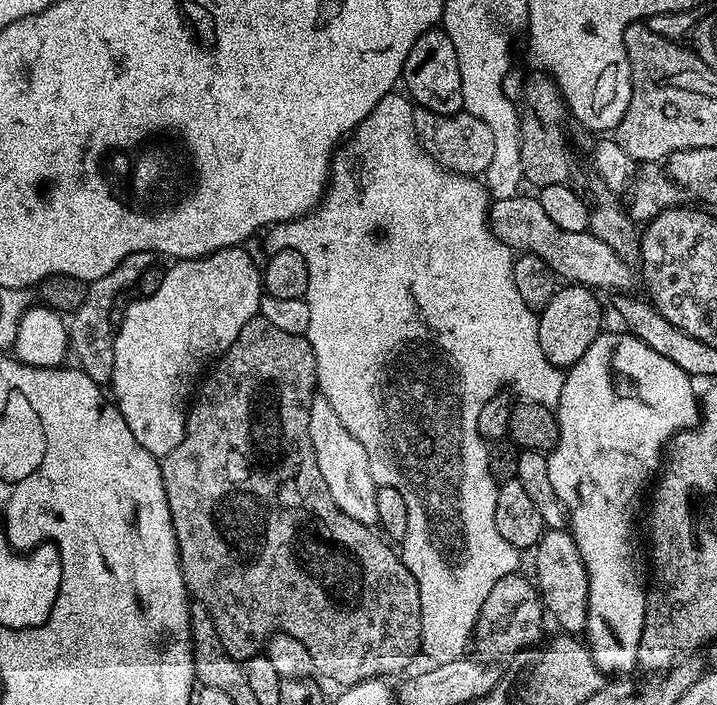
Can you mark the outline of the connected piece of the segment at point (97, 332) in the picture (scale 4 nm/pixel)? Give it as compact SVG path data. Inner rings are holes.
M150 252L130 254L110 270L110 274L102 274L102 278L91 281L86 290L86 299L78 310L70 313L67 321L68 342L71 355L76 355L75 363L94 383L107 385L114 374L114 323L111 320L111 310L114 300L122 290L135 288L140 283L142 274L154 267L154 256Z

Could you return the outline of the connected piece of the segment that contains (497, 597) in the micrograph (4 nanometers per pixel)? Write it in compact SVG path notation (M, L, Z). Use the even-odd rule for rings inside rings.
M513 574L502 578L494 586L494 590L490 590L490 594L486 594L486 602L482 602L482 610L478 614L478 622L474 633L474 648L477 648L481 657L487 658L492 662L500 662L500 659L511 658L517 652L521 652L523 648L531 648L541 639L540 631L544 628L544 620L546 621L546 609L543 600L540 599L540 593L533 581L528 580L521 574Z

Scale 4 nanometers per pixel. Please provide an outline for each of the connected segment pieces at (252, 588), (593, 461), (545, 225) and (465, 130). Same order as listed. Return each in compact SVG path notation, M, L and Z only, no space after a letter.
M264 319L251 320L246 322L246 326L242 326L242 334L234 338L230 350L215 361L203 384L198 395L191 401L182 442L178 442L178 446L174 446L174 450L170 450L170 454L160 460L160 473L162 486L166 490L166 502L170 506L184 585L187 586L191 599L206 606L210 618L214 618L214 626L218 626L218 638L222 638L226 654L241 662L249 660L251 656L261 655L262 649L273 635L285 632L298 638L298 642L302 642L302 646L310 650L313 669L317 673L321 672L326 679L340 684L339 686L360 684L363 680L392 678L395 672L402 671L411 662L415 652L421 651L422 600L418 594L418 582L414 582L414 574L406 570L399 551L383 535L377 534L367 524L354 522L350 514L342 514L342 510L338 510L338 502L330 498L330 486L326 486L326 481L322 479L314 442L310 442L310 406L318 395L312 343L307 336L286 334Z
M624 330L619 332L601 331L594 342L590 342L590 350L582 354L578 364L573 364L567 369L562 386L562 398L556 405L556 421L558 422L558 442L552 447L552 451L547 453L548 465L550 466L550 486L554 486L554 494L562 502L565 512L568 513L567 527L572 533L574 542L582 554L582 562L588 571L588 617L583 635L586 637L588 648L593 652L594 662L605 674L628 674L637 667L638 646L642 642L642 626L644 625L644 615L646 614L646 598L648 588L646 587L646 576L640 573L640 568L636 565L636 548L632 545L632 531L636 528L636 503L640 500L640 495L649 491L654 477L662 467L662 457L665 455L669 440L678 432L685 428L694 428L700 423L700 400L698 392L692 389L693 381L686 378L681 366L669 363L668 360L658 354L657 350L645 347L638 337L628 334Z
M535 195L501 196L491 201L488 209L488 225L492 227L492 233L513 253L523 254L530 252L542 258L546 266L561 281L570 284L583 284L584 287L593 290L610 288L617 293L627 293L630 286L638 276L634 273L633 265L622 262L602 238L595 236L593 232L575 232L574 230L561 230L556 223L547 216L546 210L542 210L539 199Z
M419 106L414 108L413 116L421 149L428 152L445 170L473 178L487 173L490 162L494 162L494 130L490 130L482 118L474 118L463 110L453 116L443 116Z

